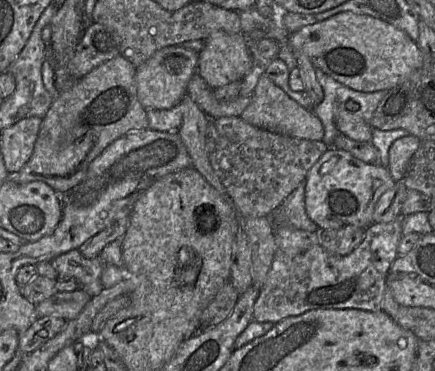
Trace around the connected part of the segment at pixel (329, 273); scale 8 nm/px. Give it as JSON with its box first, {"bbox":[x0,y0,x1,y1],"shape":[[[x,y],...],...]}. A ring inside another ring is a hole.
{"bbox":[253,215,403,323],"shape":[[[399,215],[389,223],[372,223],[365,229],[363,241],[348,255],[338,256],[329,253],[320,244],[302,253],[290,256],[276,250],[266,282],[255,301],[253,320],[278,323],[290,316],[298,316],[316,309],[359,309],[370,312],[382,310],[382,301],[387,288],[386,278],[394,260],[398,257],[397,247],[403,237],[402,220]]]}

